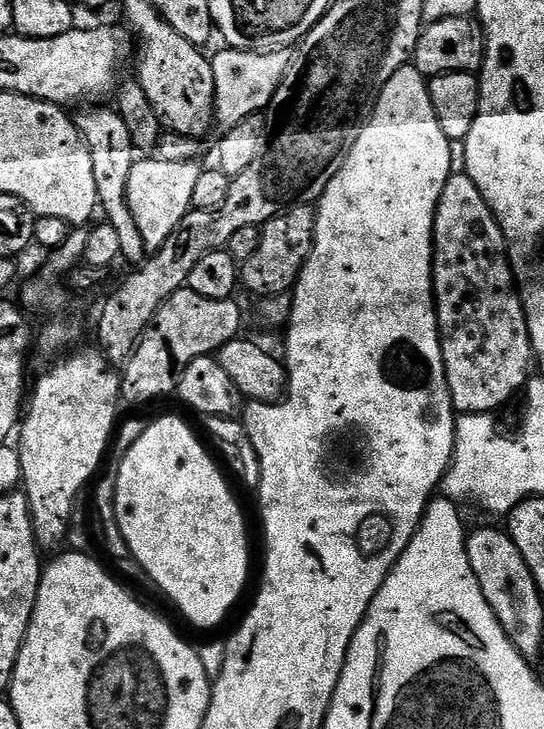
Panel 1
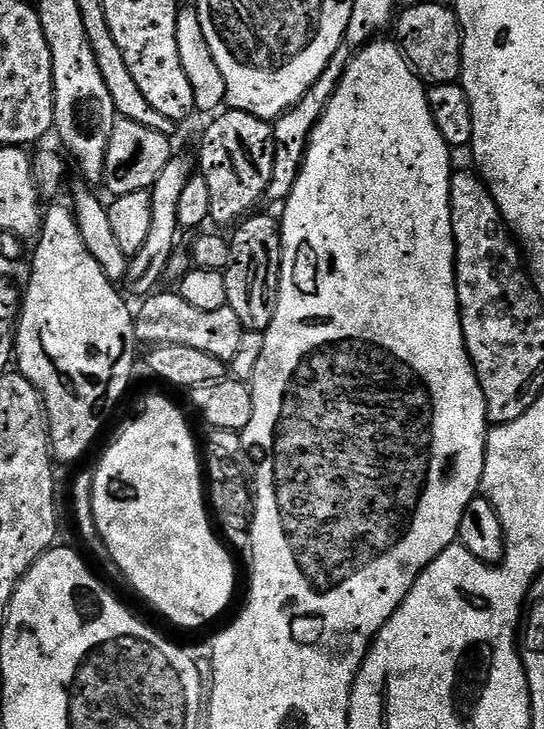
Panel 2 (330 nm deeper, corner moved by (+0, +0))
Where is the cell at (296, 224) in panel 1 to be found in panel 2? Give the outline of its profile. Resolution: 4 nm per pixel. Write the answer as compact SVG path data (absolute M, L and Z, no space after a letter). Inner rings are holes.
M274 215L247 217L230 236L232 261L224 272L228 307L238 314L242 326L249 332L265 333L276 313L280 297L280 264L282 262L282 234L280 221Z

